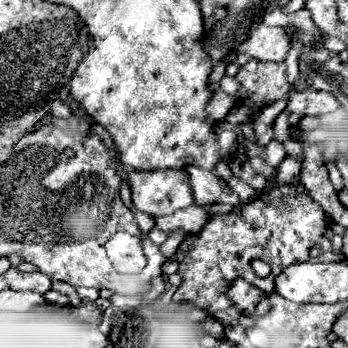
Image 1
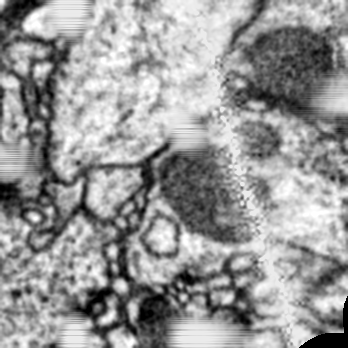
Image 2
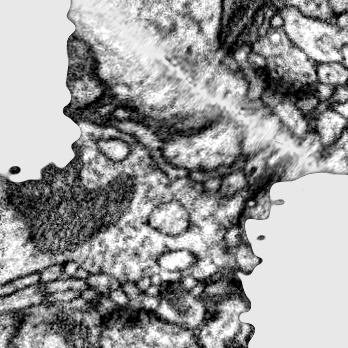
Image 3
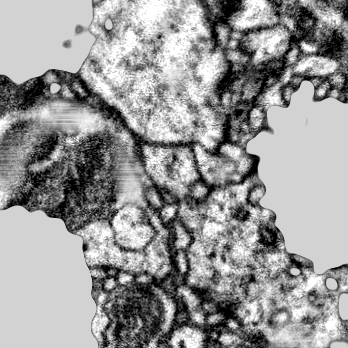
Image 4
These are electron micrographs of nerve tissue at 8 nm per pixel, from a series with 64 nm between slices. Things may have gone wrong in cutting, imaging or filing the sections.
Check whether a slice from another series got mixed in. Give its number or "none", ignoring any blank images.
none

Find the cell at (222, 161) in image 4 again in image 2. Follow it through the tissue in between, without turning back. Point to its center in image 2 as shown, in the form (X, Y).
(68, 197)

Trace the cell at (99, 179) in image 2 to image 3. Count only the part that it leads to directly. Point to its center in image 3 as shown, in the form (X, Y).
(214, 147)

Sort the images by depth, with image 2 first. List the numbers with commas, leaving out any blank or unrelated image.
2, 4, 1, 3

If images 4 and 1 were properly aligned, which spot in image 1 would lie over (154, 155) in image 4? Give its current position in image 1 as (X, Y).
(147, 188)

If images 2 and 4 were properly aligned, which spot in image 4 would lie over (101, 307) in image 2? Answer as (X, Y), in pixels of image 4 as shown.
(203, 304)

